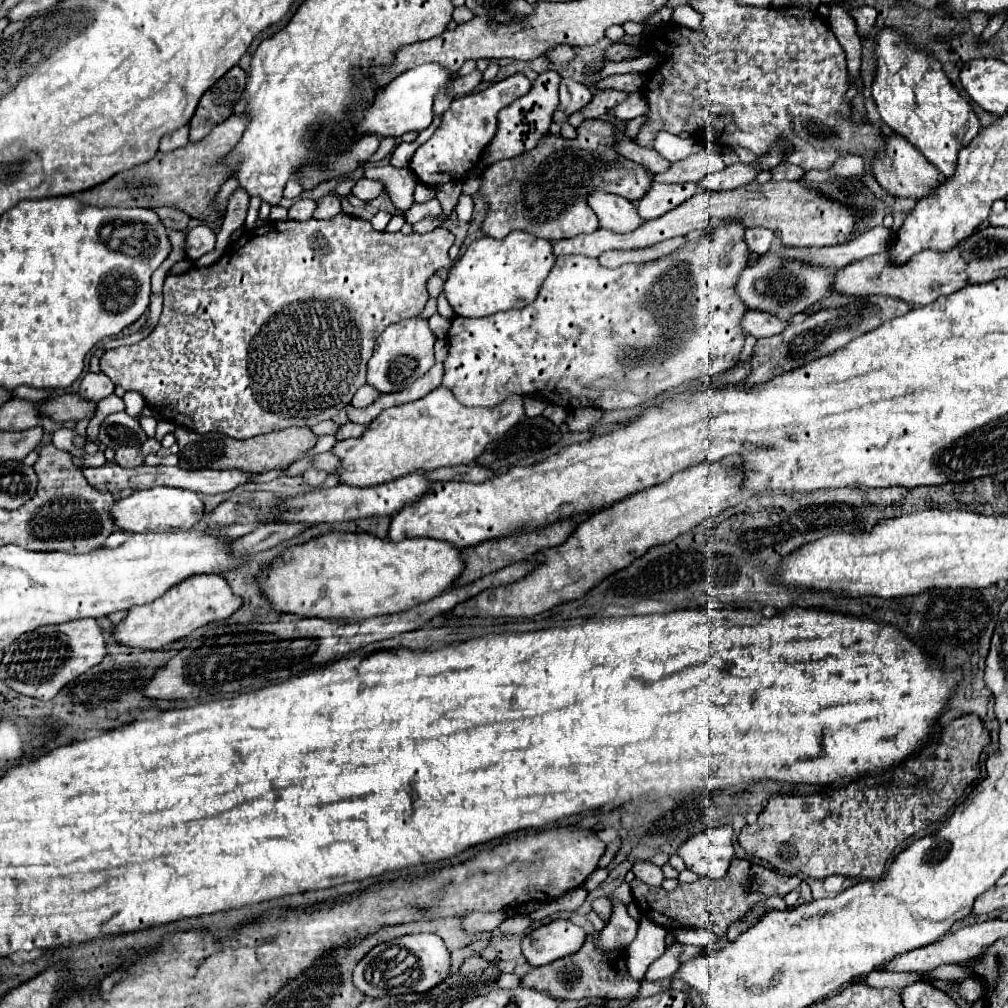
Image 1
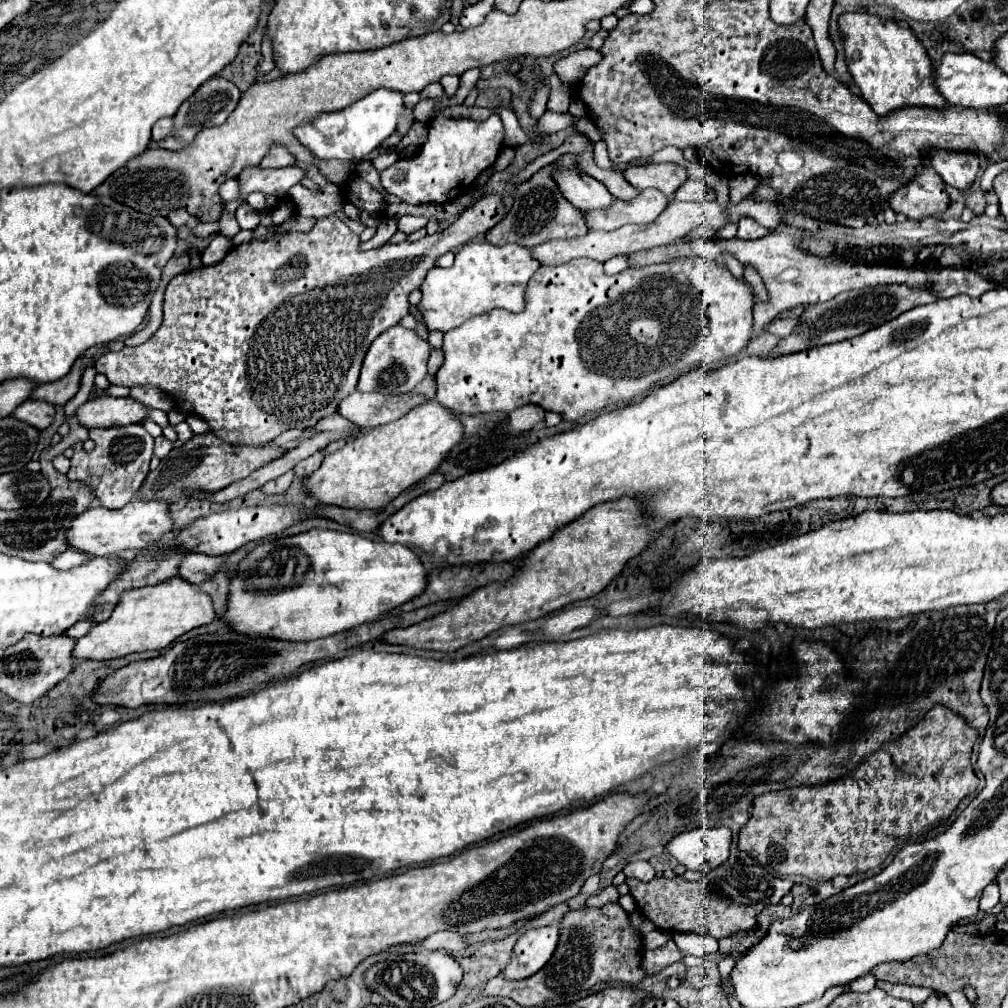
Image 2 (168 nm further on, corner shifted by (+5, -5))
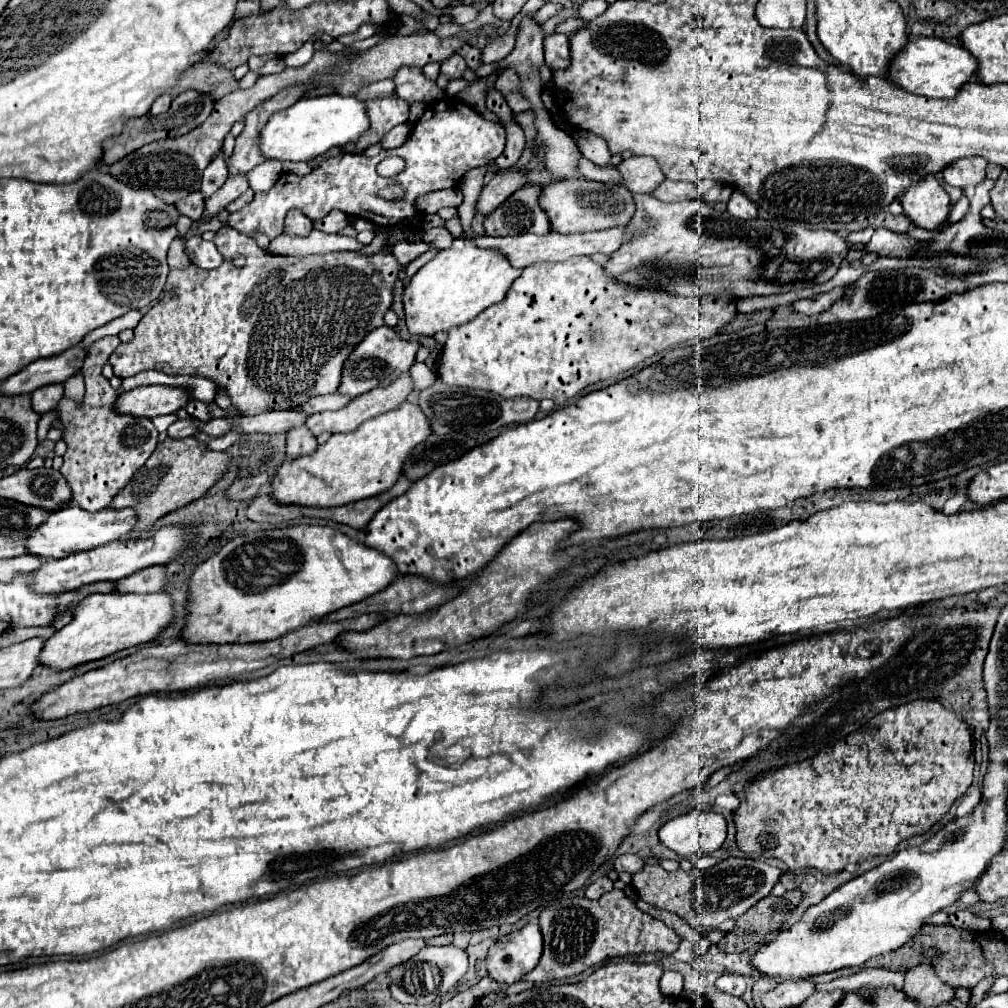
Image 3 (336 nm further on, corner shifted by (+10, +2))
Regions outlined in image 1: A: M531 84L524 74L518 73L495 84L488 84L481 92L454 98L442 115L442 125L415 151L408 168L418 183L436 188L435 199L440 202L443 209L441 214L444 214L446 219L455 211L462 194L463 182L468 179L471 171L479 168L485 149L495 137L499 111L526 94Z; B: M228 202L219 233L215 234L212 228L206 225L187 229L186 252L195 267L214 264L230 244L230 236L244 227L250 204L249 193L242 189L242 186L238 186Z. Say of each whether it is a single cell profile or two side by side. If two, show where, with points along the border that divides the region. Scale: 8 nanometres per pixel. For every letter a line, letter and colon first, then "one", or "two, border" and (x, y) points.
A: two, border (462, 183), (460, 181), (447, 181), (435, 187)
B: two, border (216, 234), (215, 247), (193, 262)

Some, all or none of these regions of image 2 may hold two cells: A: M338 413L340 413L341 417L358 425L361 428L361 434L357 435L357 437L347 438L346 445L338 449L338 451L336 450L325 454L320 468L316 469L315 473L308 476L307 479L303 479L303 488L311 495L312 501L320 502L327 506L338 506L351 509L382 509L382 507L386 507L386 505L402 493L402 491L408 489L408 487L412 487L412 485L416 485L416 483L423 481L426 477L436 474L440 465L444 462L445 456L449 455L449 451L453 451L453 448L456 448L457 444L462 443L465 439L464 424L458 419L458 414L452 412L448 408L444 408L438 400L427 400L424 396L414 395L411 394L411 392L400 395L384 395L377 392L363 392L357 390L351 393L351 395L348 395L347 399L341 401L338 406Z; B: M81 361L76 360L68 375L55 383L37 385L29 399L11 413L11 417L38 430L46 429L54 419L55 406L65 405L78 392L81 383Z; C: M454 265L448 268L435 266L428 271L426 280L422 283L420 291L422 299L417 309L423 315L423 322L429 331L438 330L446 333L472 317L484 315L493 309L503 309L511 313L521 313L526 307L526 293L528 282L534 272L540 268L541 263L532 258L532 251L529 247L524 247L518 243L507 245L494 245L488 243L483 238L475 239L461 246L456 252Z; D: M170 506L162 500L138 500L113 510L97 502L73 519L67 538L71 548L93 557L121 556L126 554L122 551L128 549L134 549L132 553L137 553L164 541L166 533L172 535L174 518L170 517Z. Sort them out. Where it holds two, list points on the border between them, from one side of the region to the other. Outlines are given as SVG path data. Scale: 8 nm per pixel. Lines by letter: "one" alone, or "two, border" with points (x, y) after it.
A: two, border (426, 399), (394, 420), (362, 431)
B: two, border (29, 399), (44, 400), (54, 406)
C: one
D: one

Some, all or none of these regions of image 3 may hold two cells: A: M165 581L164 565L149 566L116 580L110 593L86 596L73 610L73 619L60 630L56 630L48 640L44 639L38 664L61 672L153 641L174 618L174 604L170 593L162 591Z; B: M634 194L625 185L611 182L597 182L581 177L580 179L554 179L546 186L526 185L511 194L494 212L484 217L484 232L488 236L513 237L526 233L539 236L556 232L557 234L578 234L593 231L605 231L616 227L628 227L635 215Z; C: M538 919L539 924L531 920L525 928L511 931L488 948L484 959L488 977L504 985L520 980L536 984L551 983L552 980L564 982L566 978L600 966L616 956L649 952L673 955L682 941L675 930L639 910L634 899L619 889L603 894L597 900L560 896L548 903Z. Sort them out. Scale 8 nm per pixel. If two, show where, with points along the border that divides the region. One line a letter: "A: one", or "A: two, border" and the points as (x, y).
A: two, border (112, 590), (116, 592), (161, 591)
B: two, border (541, 186), (538, 193), (538, 205), (545, 212), (551, 231)
C: two, border (539, 924), (538, 928), (543, 940), (543, 950), (536, 965), (522, 979)

